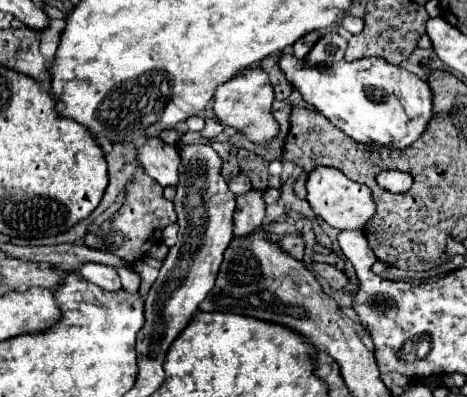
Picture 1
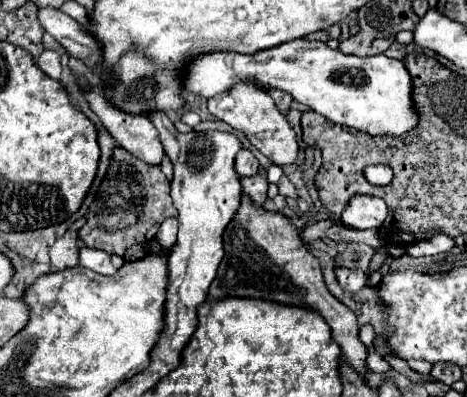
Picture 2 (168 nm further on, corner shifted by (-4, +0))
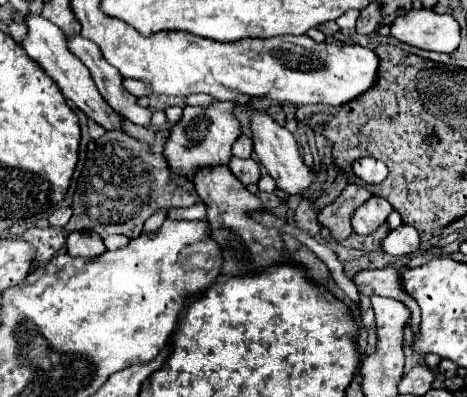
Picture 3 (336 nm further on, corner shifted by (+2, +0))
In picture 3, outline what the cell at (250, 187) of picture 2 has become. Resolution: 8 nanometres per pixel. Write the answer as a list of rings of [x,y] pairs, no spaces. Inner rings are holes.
[[[232,157],[228,167],[230,167],[232,175],[242,185],[252,185],[252,183],[258,183],[258,179],[260,179],[260,167],[254,159],[236,159],[236,157]]]

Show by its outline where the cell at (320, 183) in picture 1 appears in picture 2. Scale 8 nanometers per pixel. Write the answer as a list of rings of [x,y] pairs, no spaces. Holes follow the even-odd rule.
[[[356,195],[350,199],[348,207],[342,213],[342,223],[356,229],[372,229],[380,227],[388,215],[388,207],[378,197]]]

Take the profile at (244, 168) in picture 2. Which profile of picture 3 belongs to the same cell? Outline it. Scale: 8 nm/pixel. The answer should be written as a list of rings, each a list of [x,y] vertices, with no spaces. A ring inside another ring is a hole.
[[[238,137],[238,141],[232,147],[232,155],[238,159],[248,159],[252,155],[252,141],[248,137]]]

